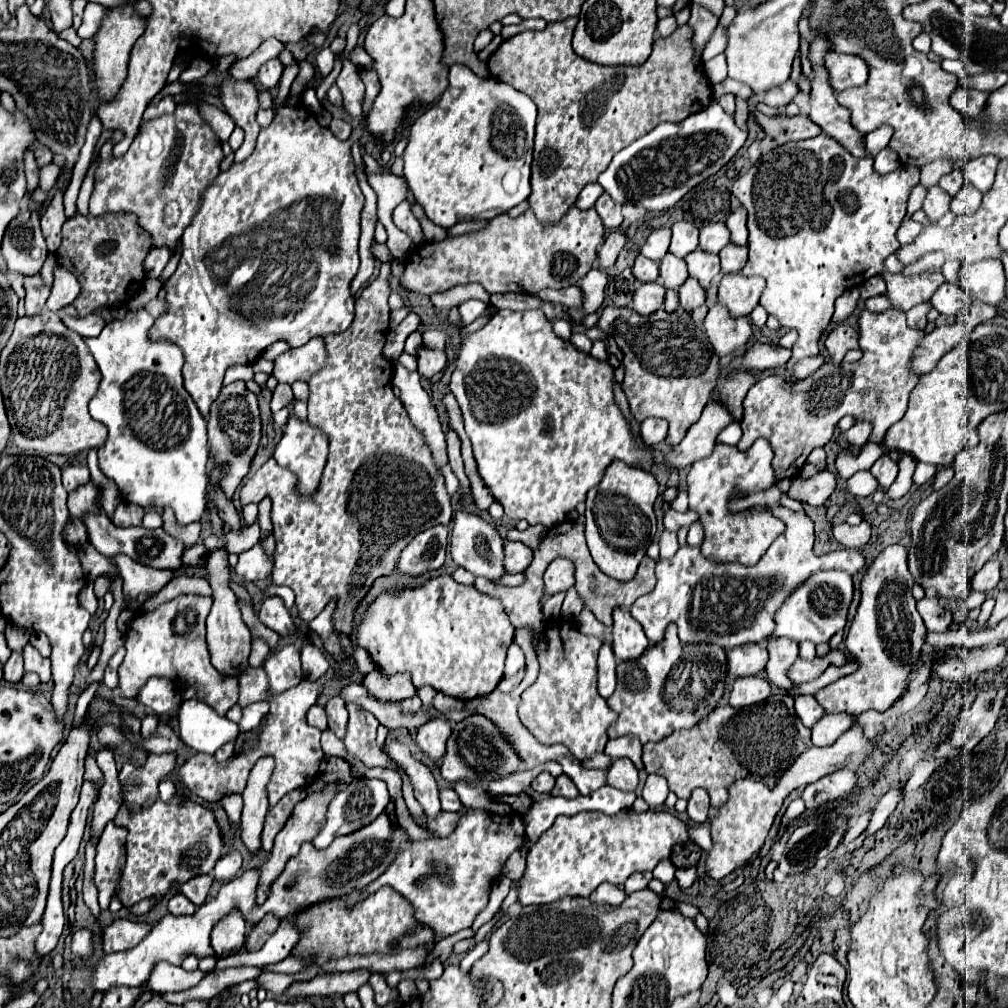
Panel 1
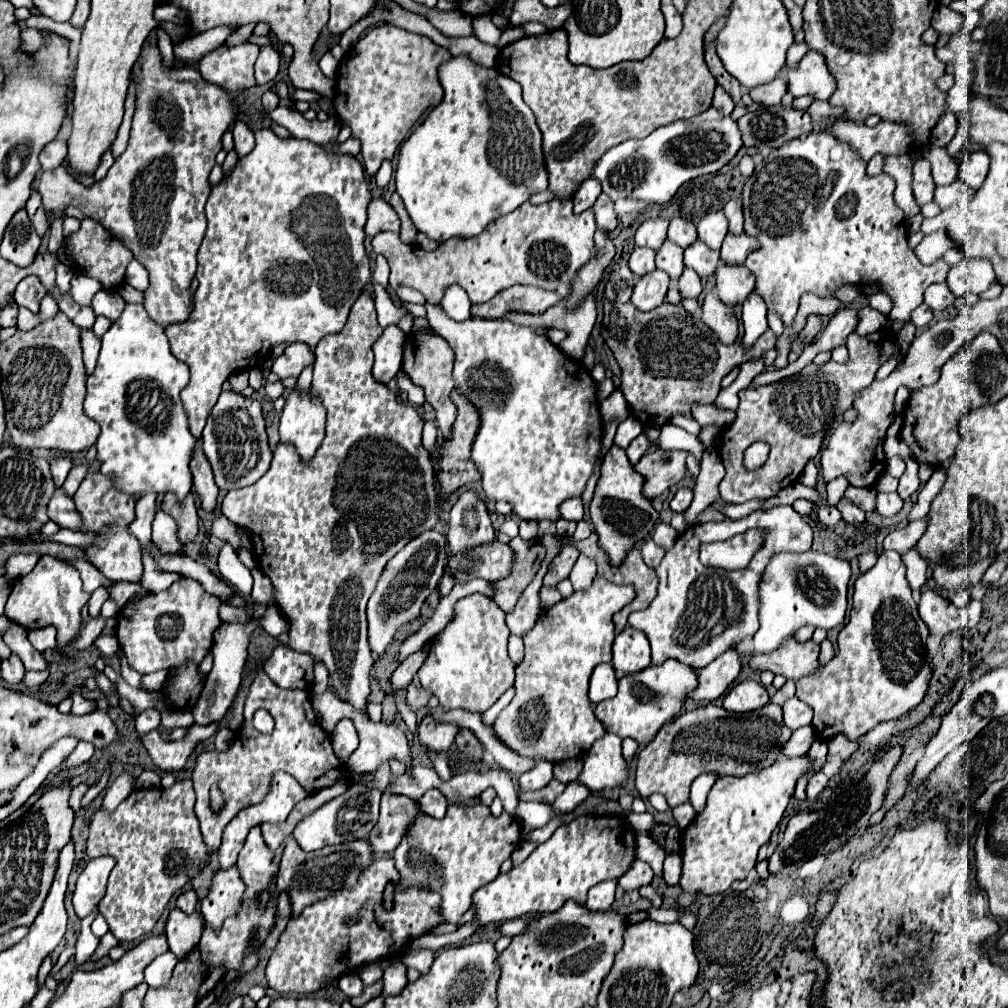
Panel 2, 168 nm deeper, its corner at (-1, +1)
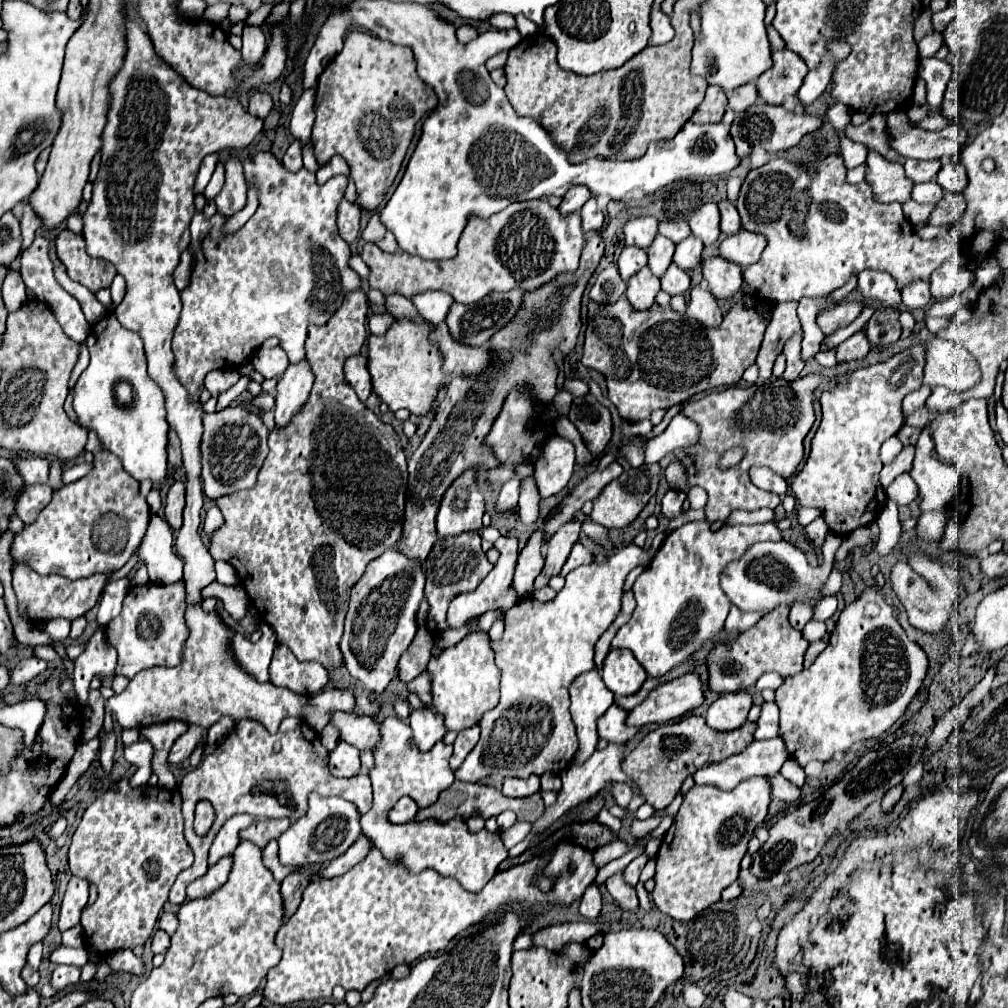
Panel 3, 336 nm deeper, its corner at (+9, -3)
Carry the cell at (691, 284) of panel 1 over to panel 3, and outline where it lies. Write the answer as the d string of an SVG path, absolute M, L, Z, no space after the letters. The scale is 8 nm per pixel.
M674 262L668 266L668 272L664 272L664 276L660 278L662 282L662 290L672 294L686 294L686 290L690 288L690 278L684 270L680 270Z

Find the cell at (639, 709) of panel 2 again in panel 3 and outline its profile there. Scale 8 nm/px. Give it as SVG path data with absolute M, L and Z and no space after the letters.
M612 704L604 716L600 716L598 720L598 736L608 740L608 742L616 742L616 744L626 744L634 738L634 734L638 732L638 728L630 728L626 726L626 716L628 712L618 708L616 704Z

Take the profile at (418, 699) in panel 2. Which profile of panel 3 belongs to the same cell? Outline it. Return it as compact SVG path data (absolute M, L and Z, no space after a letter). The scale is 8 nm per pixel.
M422 672L418 678L414 678L412 682L408 682L408 690L410 692L414 692L414 694L418 694L418 698L426 704L426 706L430 706L432 704L432 686L430 686L430 676L428 676L428 672Z

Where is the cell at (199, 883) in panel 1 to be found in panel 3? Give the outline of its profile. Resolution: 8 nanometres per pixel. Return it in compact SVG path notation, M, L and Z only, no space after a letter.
M164 912L164 914L160 916L160 920L158 920L158 928L172 936L172 934L176 932L176 928L178 928L178 918L176 918L174 914L170 914L170 912Z

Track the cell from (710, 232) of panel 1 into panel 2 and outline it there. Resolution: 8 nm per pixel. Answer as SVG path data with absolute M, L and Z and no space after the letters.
M710 212L698 222L698 240L712 250L720 250L724 236L728 234L728 220L722 212Z

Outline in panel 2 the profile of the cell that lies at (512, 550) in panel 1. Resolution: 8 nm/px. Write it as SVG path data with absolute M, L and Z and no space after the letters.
M496 540L490 546L478 546L464 554L452 556L448 560L448 572L456 576L456 582L468 582L472 578L500 580L510 576L512 564L514 550Z

